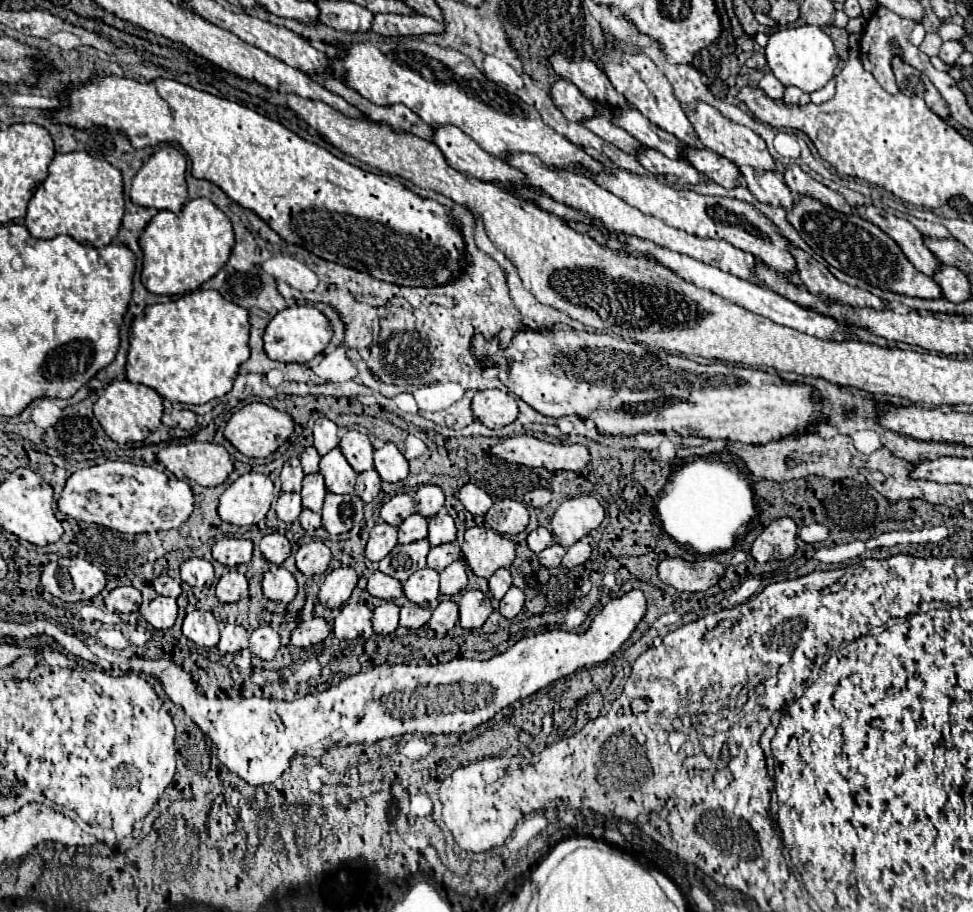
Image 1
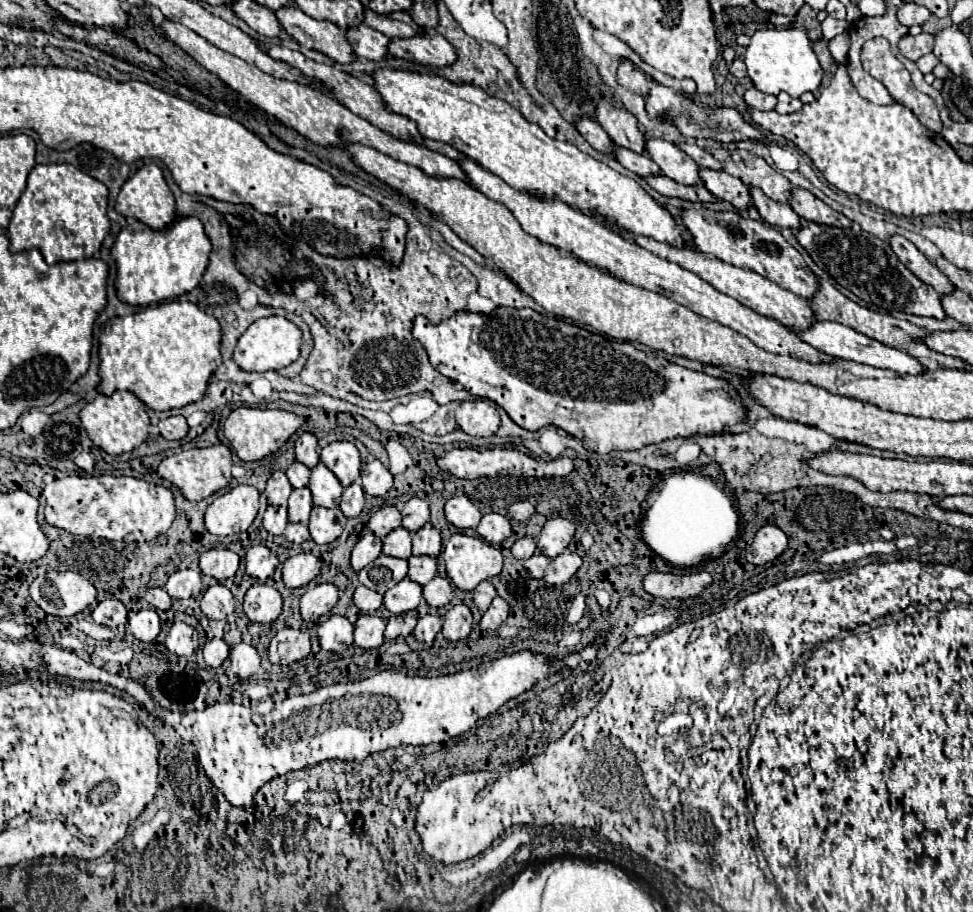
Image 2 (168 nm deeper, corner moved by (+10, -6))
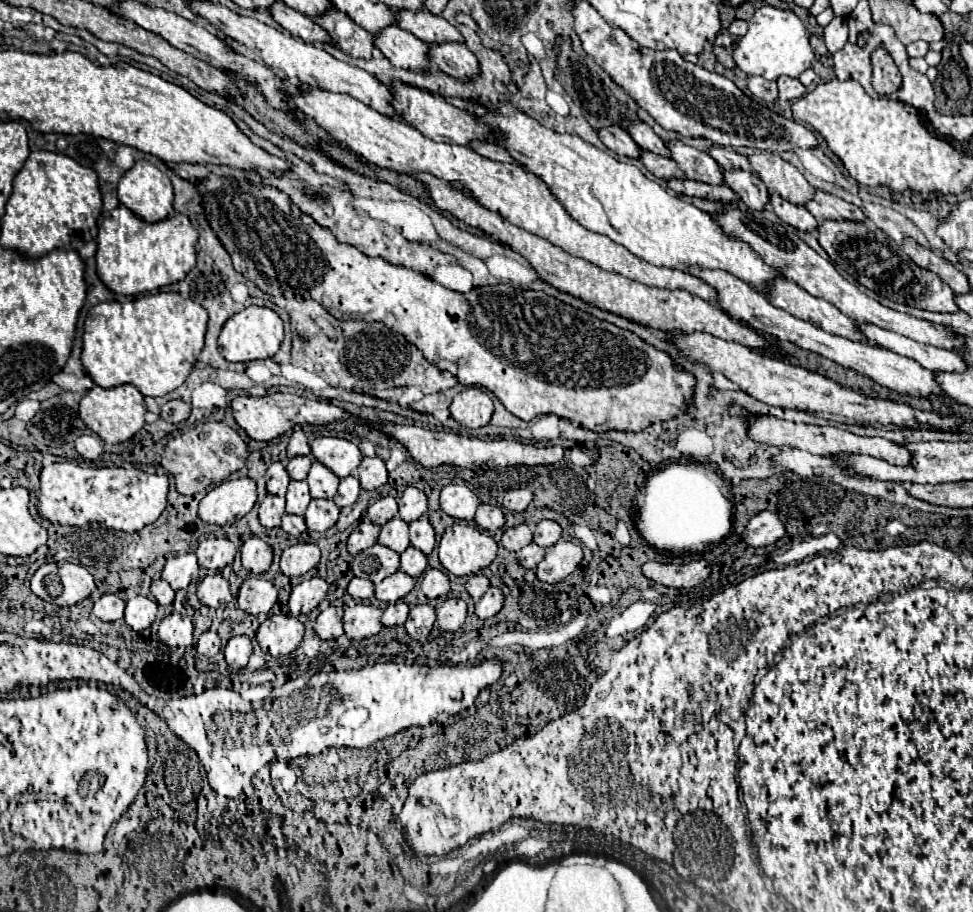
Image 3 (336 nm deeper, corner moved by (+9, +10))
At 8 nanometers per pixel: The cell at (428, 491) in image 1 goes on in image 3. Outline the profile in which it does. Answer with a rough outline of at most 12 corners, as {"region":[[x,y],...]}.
{"region":[[408,486],[398,500],[400,518],[406,522],[426,514],[428,498]]}

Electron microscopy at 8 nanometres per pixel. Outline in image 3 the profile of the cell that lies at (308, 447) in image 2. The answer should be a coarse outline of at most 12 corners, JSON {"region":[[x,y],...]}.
{"region":[[294,428],[288,442],[288,458],[310,456],[310,444],[302,428]]}

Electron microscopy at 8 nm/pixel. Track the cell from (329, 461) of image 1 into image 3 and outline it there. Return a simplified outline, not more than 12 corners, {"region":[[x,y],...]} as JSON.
{"region":[[314,460],[306,482],[312,498],[332,498],[340,478]]}

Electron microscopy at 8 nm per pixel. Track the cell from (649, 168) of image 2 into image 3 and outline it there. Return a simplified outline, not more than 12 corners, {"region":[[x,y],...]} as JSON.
{"region":[[640,150],[640,162],[656,178],[684,178],[672,158]]}

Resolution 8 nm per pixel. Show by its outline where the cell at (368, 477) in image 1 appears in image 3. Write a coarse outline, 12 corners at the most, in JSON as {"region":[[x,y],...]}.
{"region":[[346,476],[334,496],[344,508],[352,506],[360,494],[356,476]]}

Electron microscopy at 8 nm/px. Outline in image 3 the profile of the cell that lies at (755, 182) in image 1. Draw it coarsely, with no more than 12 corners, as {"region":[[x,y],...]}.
{"region":[[770,198],[772,210],[784,224],[814,232],[818,222],[806,206]]}

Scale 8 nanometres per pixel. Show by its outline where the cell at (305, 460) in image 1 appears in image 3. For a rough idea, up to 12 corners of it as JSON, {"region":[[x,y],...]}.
{"region":[[294,456],[288,460],[292,480],[304,480],[312,466],[310,456]]}

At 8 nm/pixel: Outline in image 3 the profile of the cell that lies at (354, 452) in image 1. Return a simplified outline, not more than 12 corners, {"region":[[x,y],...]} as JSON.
{"region":[[316,438],[312,456],[346,478],[362,462],[344,438]]}

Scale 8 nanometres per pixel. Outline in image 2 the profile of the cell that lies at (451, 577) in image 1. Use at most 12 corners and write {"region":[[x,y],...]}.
{"region":[[435,576],[423,586],[429,606],[441,608],[453,600],[451,582]]}

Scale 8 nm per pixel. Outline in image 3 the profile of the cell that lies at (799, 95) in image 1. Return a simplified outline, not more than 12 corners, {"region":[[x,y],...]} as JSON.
{"region":[[778,78],[780,100],[796,100],[806,94],[800,80]]}

